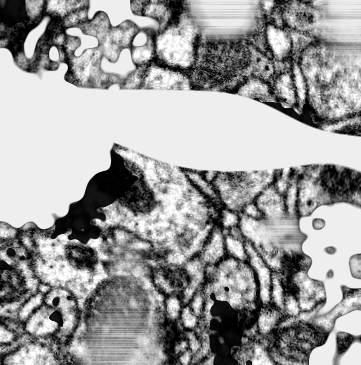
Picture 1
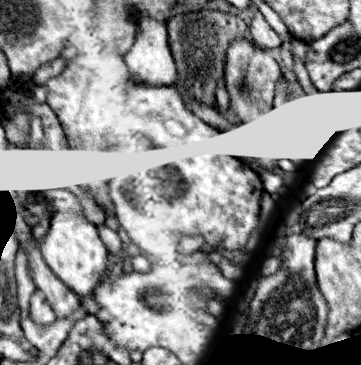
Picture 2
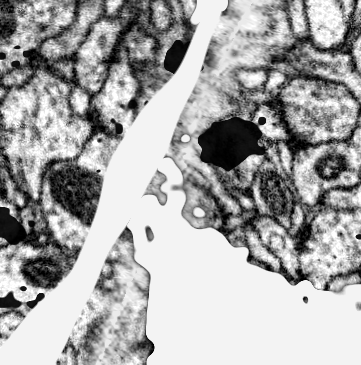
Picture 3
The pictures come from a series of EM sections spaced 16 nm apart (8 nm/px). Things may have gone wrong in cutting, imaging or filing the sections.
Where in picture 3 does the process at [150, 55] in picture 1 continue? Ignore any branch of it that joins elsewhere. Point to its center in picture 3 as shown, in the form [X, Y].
[79, 100]

